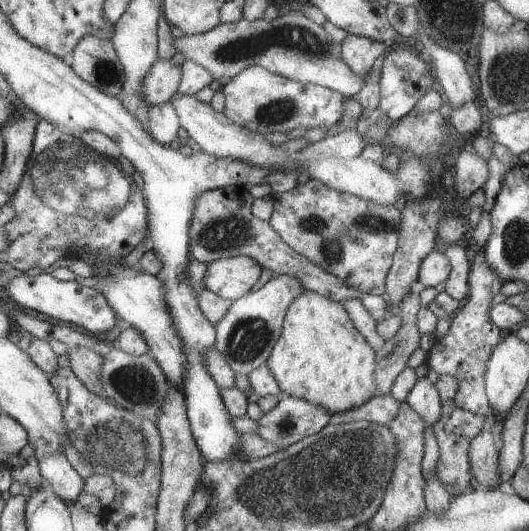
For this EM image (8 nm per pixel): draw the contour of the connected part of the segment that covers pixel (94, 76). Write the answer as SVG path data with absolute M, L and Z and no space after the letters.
M84 35L74 47L68 64L81 79L92 83L100 91L113 97L121 93L125 76L111 39Z

